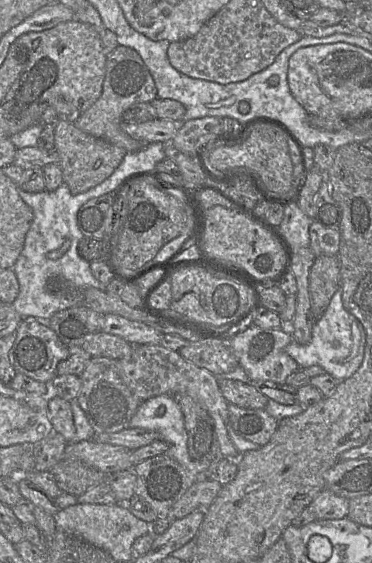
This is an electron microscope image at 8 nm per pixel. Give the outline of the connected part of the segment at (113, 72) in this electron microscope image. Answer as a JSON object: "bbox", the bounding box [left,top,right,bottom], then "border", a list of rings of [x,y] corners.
{"bbox":[74,45,156,153],"border":[[[118,45],[107,56],[101,96],[78,117],[74,124],[83,132],[121,147],[127,153],[137,152],[150,143],[138,141],[123,131],[121,128],[123,113],[134,103],[151,103],[156,98],[155,82],[141,56],[130,47]]]}

